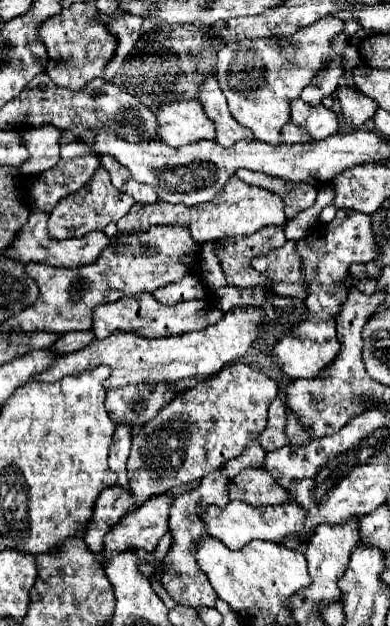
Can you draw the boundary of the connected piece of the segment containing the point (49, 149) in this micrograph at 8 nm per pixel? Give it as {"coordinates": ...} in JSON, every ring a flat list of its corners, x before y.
{"coordinates":[[54,125,20,129,20,135,30,151,30,159,20,167,24,175,38,175,54,167,60,159,60,129]]}

